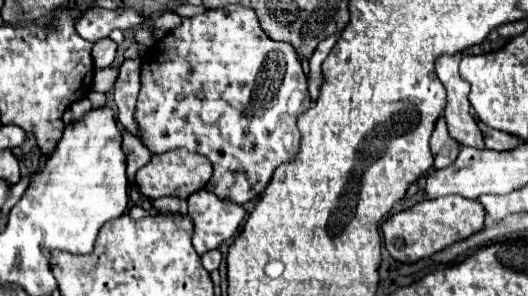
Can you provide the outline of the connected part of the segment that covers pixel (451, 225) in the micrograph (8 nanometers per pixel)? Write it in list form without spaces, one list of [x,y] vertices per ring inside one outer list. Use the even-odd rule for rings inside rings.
[[[448,196],[438,200],[422,200],[420,204],[402,210],[398,214],[392,214],[382,222],[382,234],[384,234],[384,246],[390,252],[390,256],[396,262],[408,264],[418,262],[422,258],[428,258],[450,244],[468,238],[482,230],[486,218],[486,210],[478,200],[466,200],[460,196]]]

